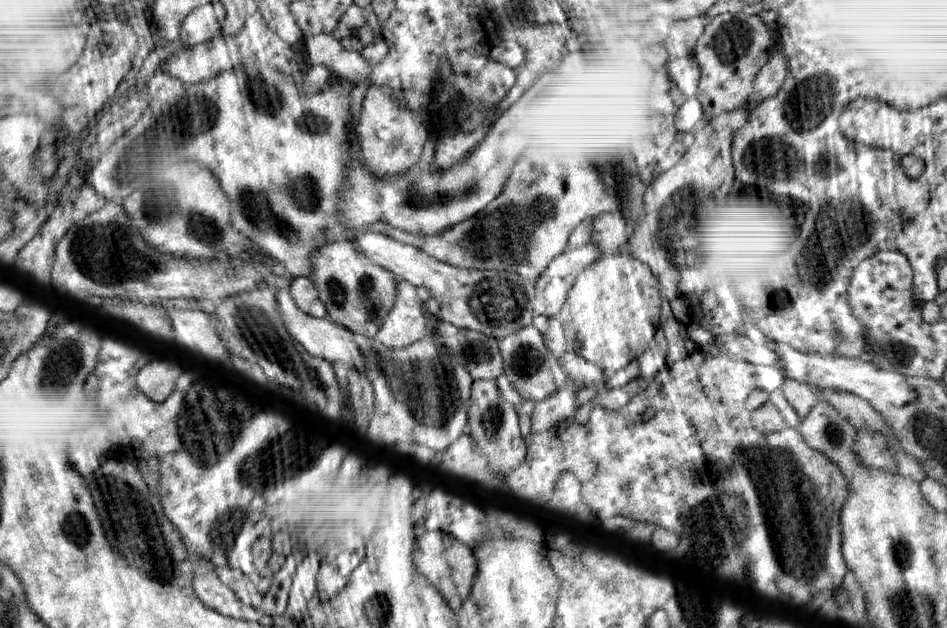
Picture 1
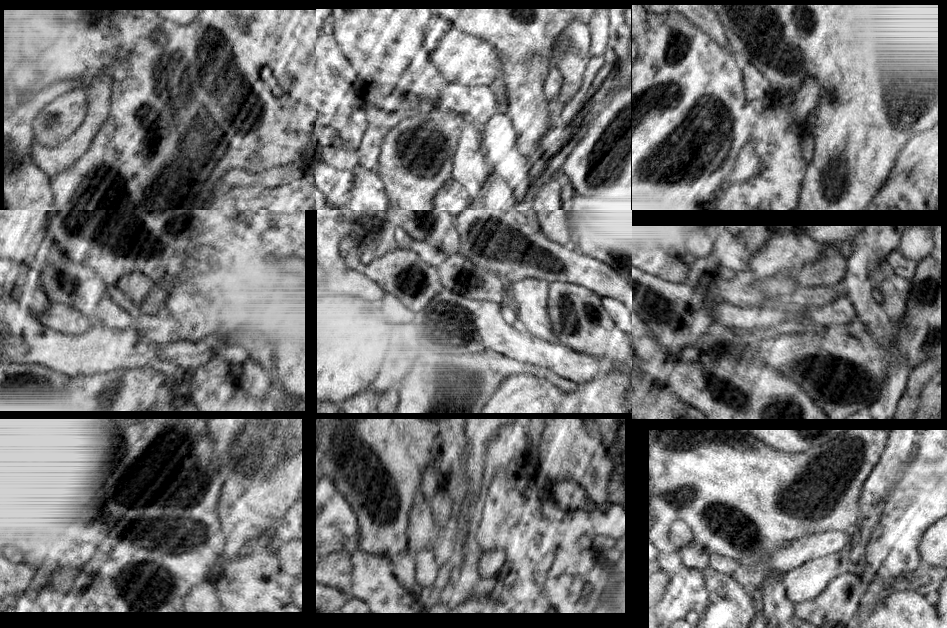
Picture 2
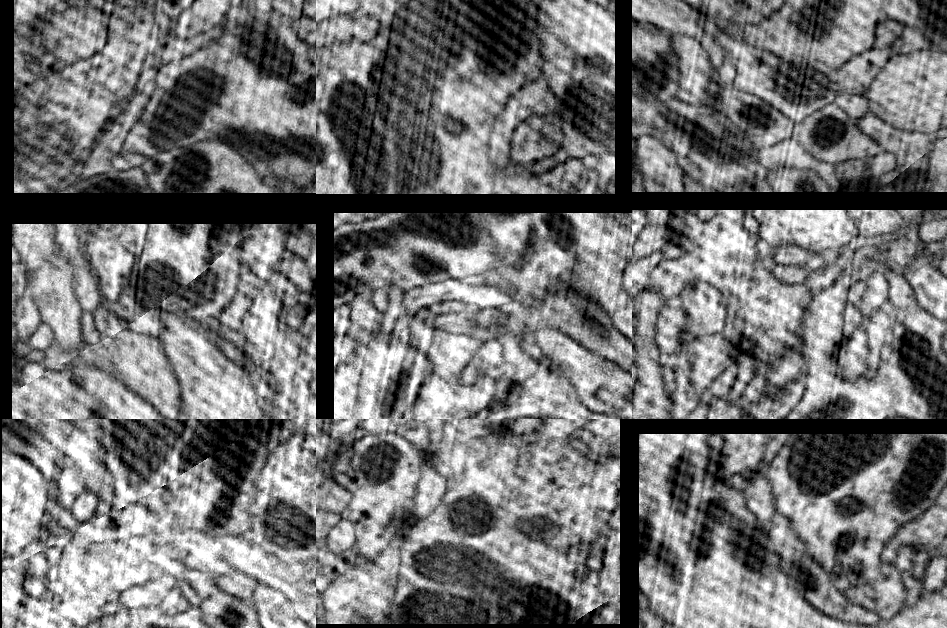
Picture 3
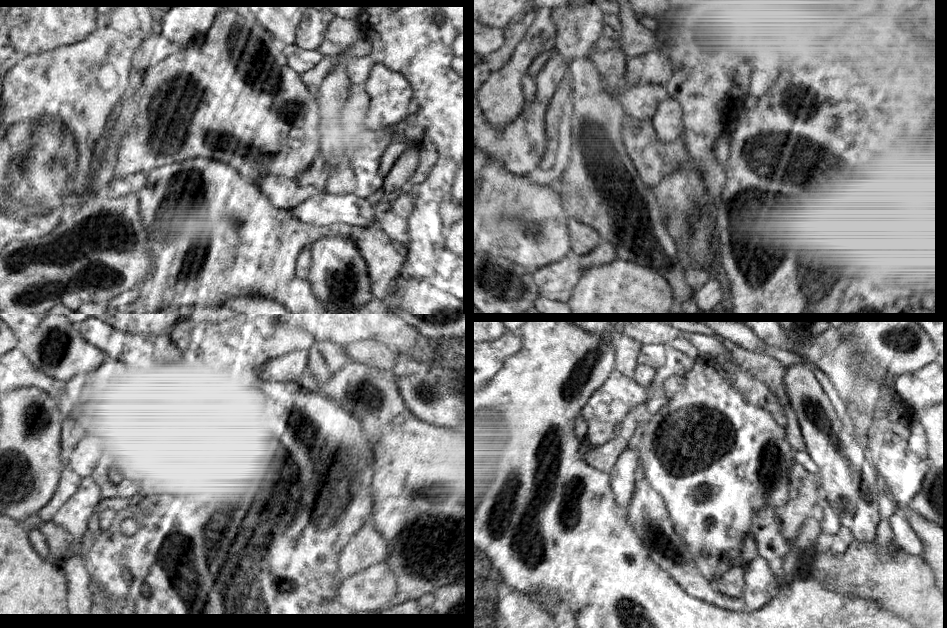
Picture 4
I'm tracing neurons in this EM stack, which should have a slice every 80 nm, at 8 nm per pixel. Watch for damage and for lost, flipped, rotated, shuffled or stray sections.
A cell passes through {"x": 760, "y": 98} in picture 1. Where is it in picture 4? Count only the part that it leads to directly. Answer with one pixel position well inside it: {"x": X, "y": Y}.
{"x": 767, "y": 61}

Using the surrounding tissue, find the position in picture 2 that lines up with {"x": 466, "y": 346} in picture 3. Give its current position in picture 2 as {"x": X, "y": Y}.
{"x": 764, "y": 261}

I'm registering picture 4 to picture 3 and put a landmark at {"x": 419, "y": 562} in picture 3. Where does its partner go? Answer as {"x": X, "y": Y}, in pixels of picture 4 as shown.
{"x": 747, "y": 154}

